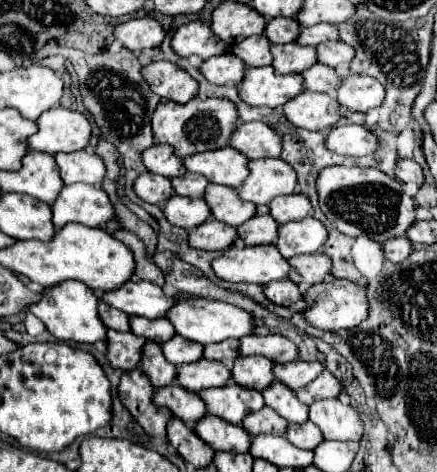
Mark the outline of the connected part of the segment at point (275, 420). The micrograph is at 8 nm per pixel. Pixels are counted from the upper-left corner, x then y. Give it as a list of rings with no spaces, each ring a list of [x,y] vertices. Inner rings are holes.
[[[264,406],[262,410],[252,412],[250,416],[246,416],[242,426],[250,436],[258,436],[258,434],[286,436],[286,430],[288,430],[288,422],[268,406]]]

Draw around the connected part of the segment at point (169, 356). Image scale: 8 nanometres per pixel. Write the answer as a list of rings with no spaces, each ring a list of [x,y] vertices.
[[[174,336],[166,344],[162,344],[162,352],[168,362],[174,366],[186,364],[186,362],[196,362],[204,354],[204,346],[196,344],[194,340],[184,340],[182,336]]]

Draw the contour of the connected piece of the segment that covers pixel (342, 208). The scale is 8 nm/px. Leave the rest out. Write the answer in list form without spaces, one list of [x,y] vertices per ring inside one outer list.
[[[328,166],[318,174],[316,188],[326,218],[350,238],[358,238],[364,232],[372,240],[384,242],[396,236],[406,236],[406,230],[416,222],[414,198],[402,192],[400,180],[376,168]]]

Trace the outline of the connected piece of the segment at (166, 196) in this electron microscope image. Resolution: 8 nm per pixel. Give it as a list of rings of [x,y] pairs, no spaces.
[[[144,172],[142,176],[138,176],[138,180],[134,182],[134,190],[142,200],[158,206],[164,206],[172,198],[172,182],[152,172]]]

